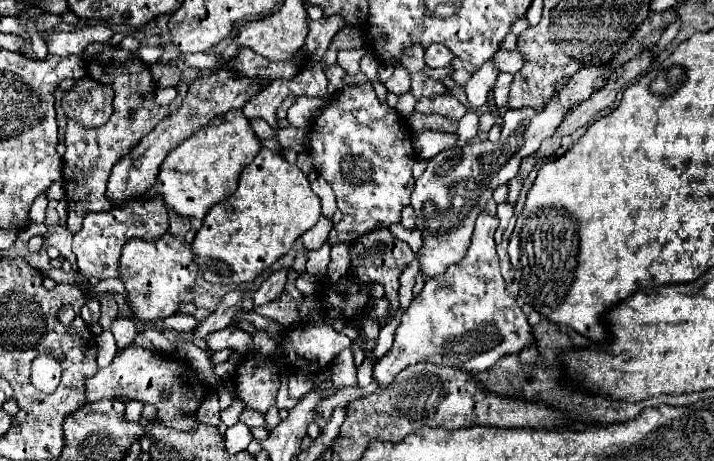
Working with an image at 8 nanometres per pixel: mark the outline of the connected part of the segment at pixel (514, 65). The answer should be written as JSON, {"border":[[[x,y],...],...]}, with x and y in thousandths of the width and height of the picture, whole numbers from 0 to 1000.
{"border":[[[697,111],[689,128],[703,158],[717,158],[717,163],[728,154],[734,141],[734,124],[728,111]]]}

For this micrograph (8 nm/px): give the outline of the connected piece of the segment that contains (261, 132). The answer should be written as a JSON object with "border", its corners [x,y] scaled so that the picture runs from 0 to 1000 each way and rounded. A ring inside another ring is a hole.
{"border":[[[350,258],[350,275],[361,302],[378,302],[384,297],[384,280],[370,258]]]}

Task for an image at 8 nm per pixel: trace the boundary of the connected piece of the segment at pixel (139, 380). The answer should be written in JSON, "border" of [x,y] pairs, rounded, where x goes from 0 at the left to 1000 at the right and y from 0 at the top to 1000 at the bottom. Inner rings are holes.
{"border":[[[190,744],[168,757],[160,783],[148,800],[137,800],[137,813],[120,831],[120,870],[140,866],[190,866],[218,883],[218,913],[249,935],[272,935],[280,918],[275,892],[286,861],[294,852],[291,835],[275,818],[275,805],[258,783],[246,783],[218,757],[204,757]],[[238,844],[241,861],[235,870],[224,866],[224,848]]]}

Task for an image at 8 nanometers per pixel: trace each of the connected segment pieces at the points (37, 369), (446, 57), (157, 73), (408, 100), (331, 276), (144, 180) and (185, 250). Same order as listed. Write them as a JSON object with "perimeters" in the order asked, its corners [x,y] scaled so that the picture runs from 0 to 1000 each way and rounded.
{"perimeters":[[[[53,770],[45,787],[42,822],[53,844],[76,852],[84,831],[84,787],[73,770]]],[[[602,98],[597,106],[597,141],[599,145],[627,145],[636,128],[639,128],[639,119],[630,106],[625,106],[622,98]]],[[[216,137],[210,141],[211,158],[218,167],[218,180],[224,189],[234,187],[234,180],[255,180],[255,154],[246,141],[238,137]]],[[[566,202],[557,210],[557,228],[555,228],[555,241],[563,249],[563,254],[571,254],[580,245],[580,228],[583,228],[583,215],[577,215],[577,202]]],[[[471,527],[471,566],[462,566],[457,588],[457,610],[471,614],[479,597],[485,597],[490,579],[490,531],[487,527]]],[[[300,154],[294,163],[283,163],[275,176],[269,176],[263,184],[263,202],[261,202],[261,215],[255,219],[255,232],[246,245],[241,245],[235,258],[224,262],[221,275],[193,310],[193,319],[188,319],[168,354],[162,354],[151,388],[151,410],[148,410],[151,432],[157,432],[160,440],[171,440],[174,432],[199,423],[207,406],[213,406],[213,397],[218,397],[218,371],[238,323],[244,323],[252,306],[266,297],[275,280],[291,271],[303,249],[311,249],[322,241],[325,232],[339,236],[345,219],[361,206],[367,193],[370,193],[367,171],[336,167],[319,154]]],[[[238,505],[218,527],[185,518],[168,557],[168,605],[179,627],[179,657],[196,696],[218,696],[246,679],[249,657],[269,653],[269,623],[275,614],[277,579],[266,531],[244,518]]]]}

